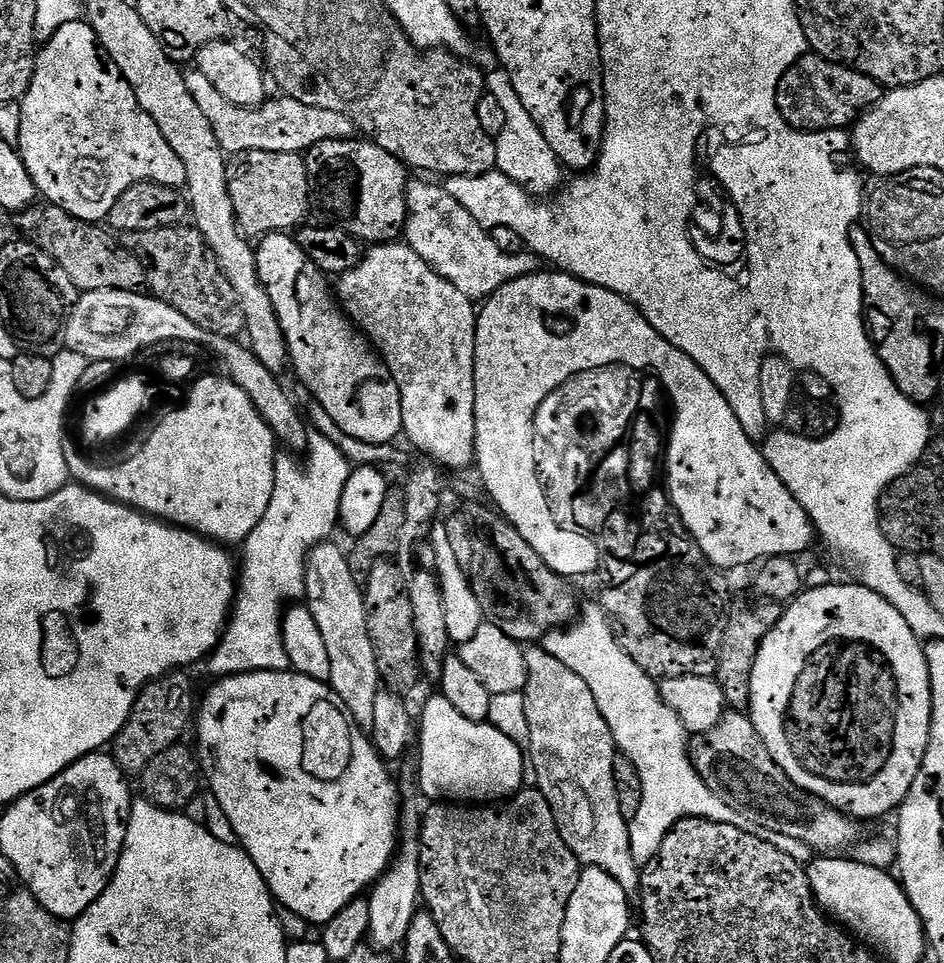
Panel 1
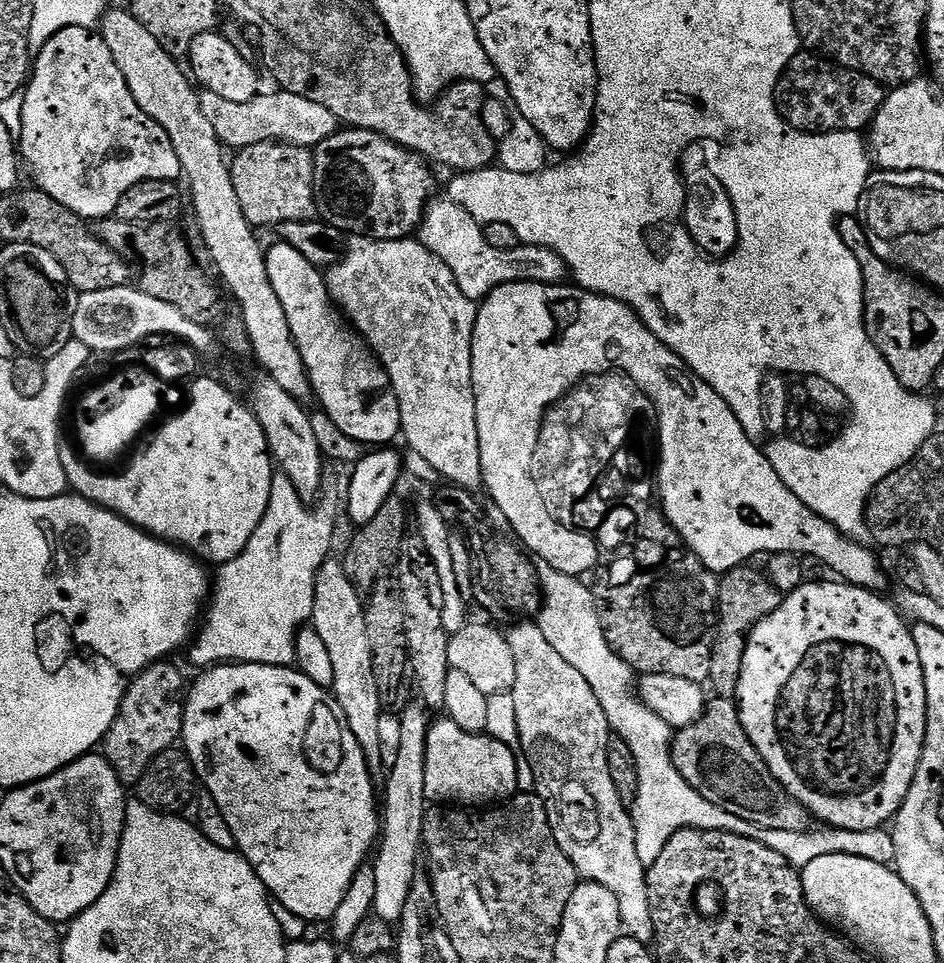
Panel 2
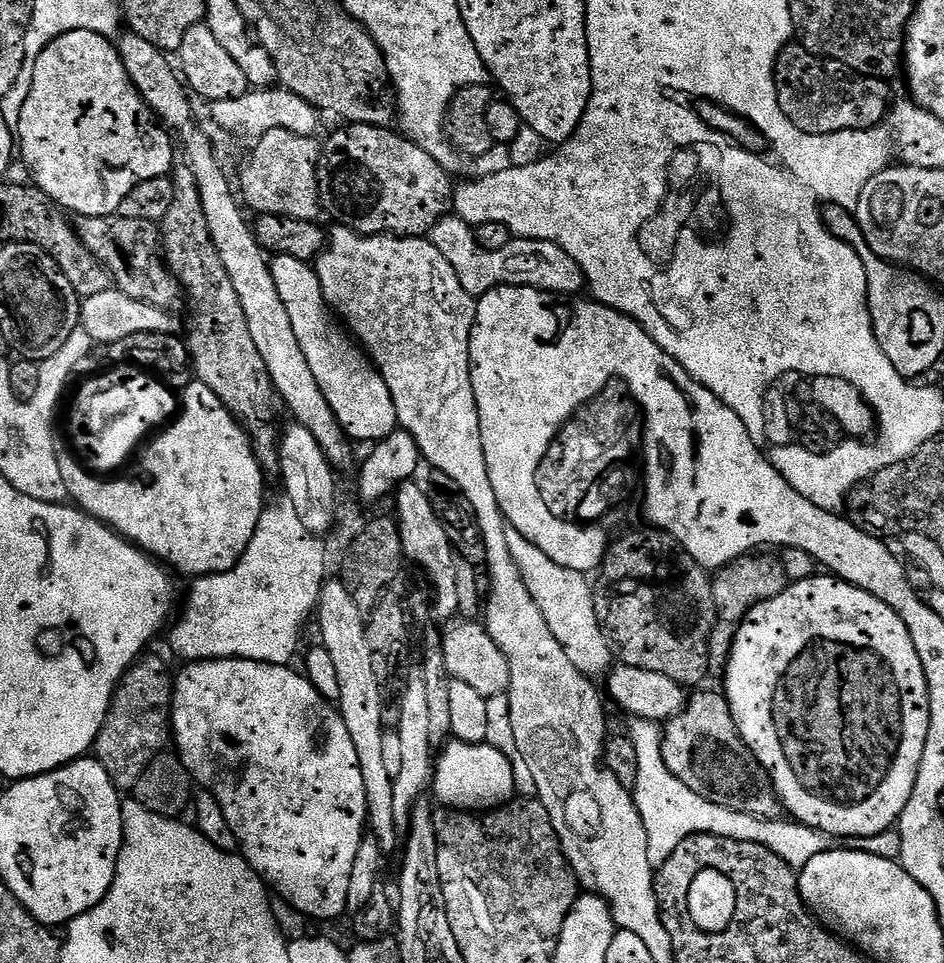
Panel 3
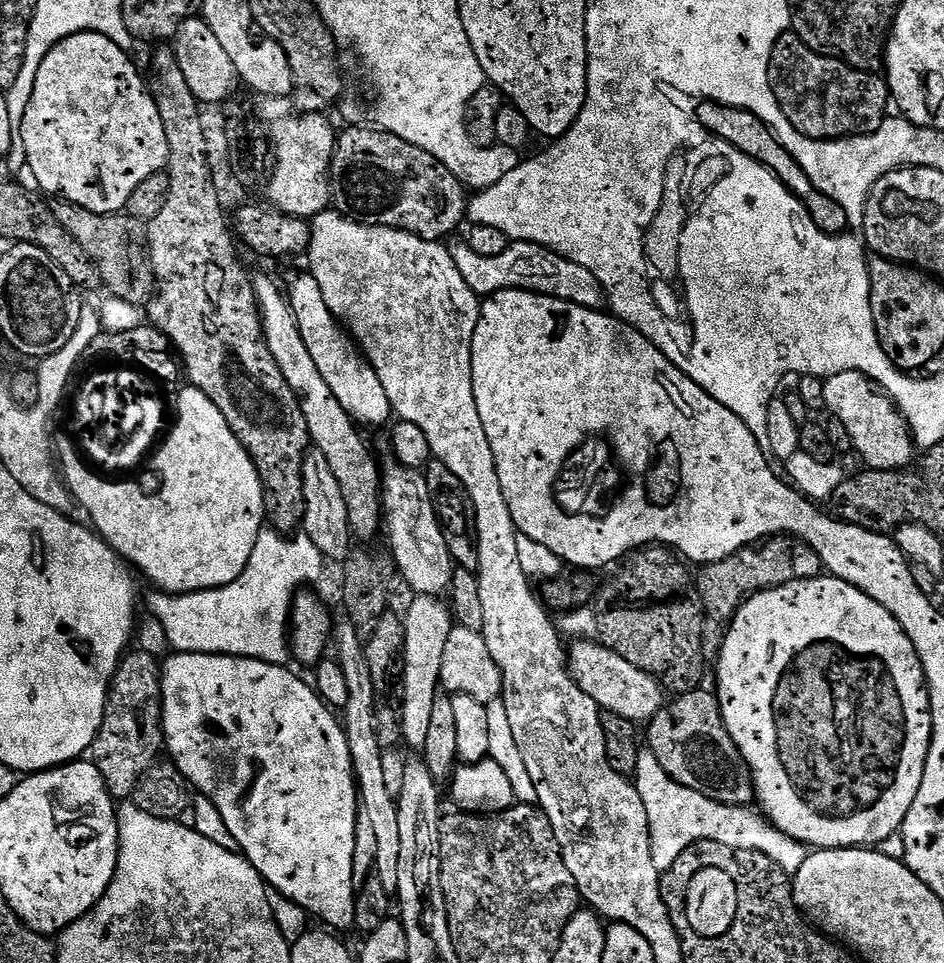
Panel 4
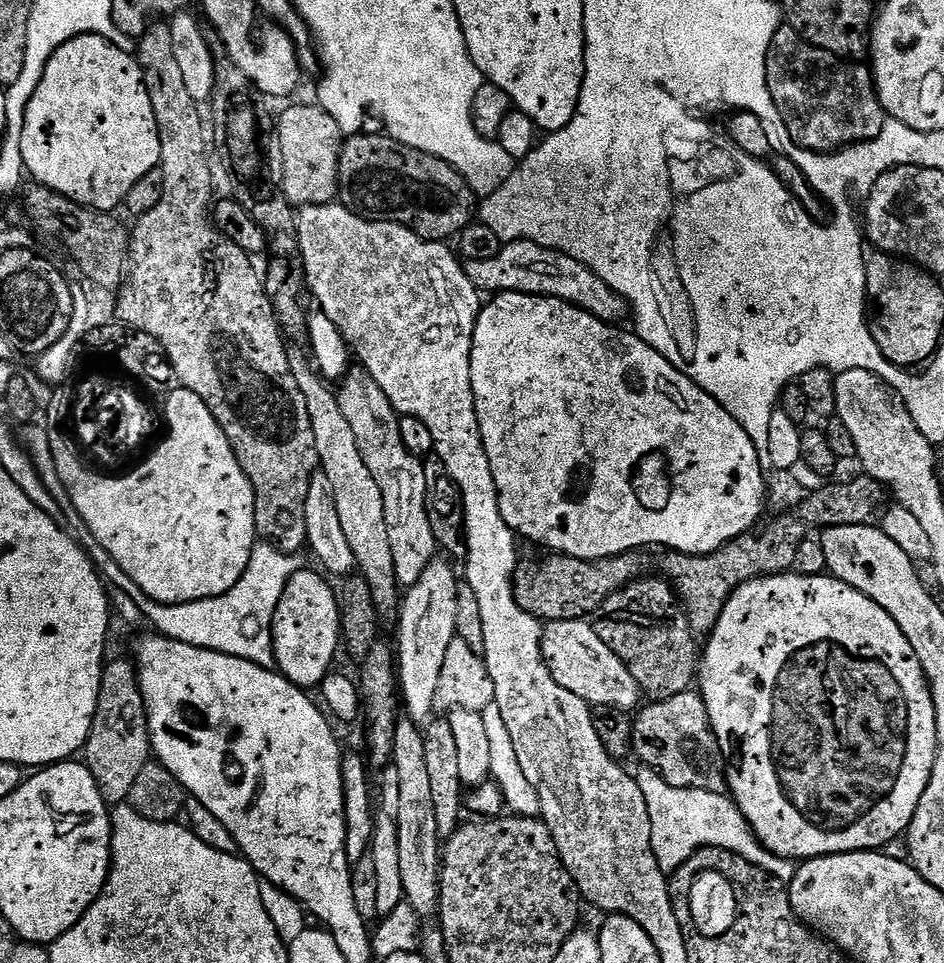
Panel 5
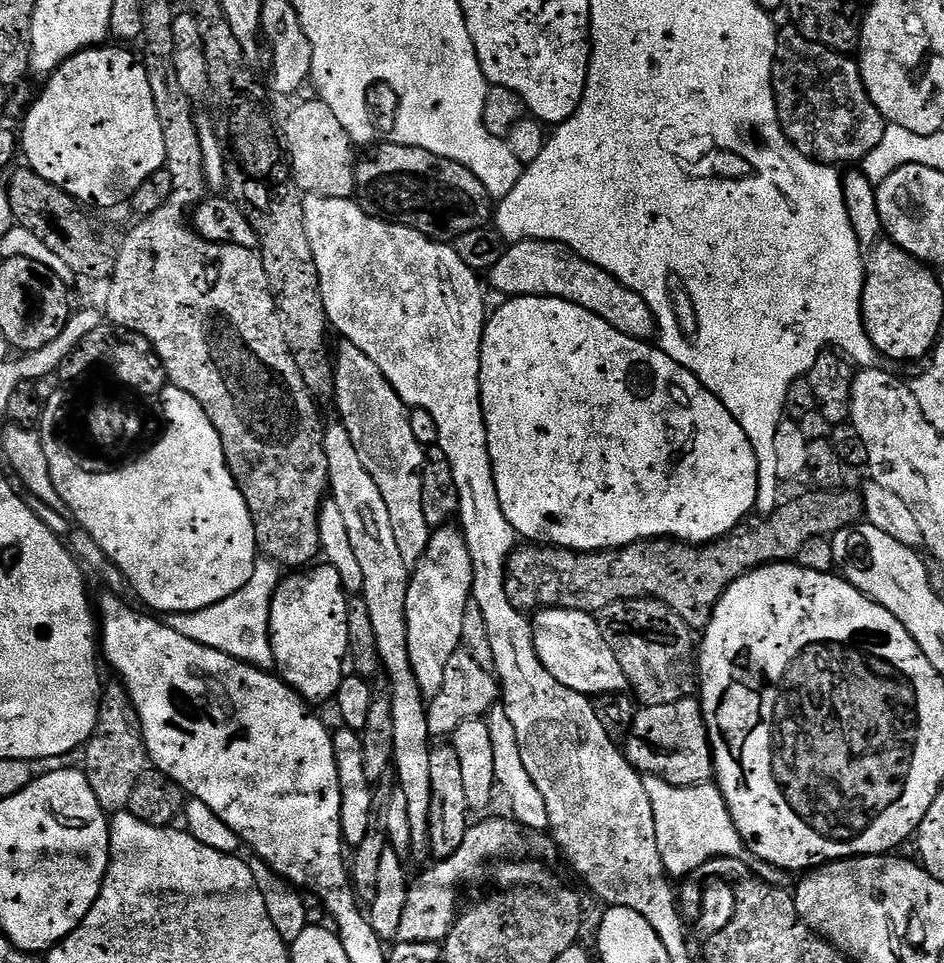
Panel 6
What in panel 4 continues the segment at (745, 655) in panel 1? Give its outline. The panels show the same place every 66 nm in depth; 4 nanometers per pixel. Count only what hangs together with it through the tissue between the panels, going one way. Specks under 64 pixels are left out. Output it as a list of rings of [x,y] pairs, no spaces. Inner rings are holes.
[[[768,538],[759,546],[749,546],[718,562],[703,565],[695,573],[696,591],[700,593],[700,601],[704,604],[702,650],[705,657],[719,657],[728,625],[753,592],[765,592],[796,579],[792,545],[793,541],[788,538]]]

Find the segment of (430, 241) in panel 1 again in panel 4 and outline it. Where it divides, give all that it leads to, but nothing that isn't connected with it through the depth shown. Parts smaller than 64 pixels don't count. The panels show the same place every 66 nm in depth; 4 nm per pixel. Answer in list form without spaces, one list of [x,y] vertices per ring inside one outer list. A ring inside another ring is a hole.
[[[460,242],[451,245],[450,251],[454,266],[458,266],[458,274],[466,278],[466,286],[470,286],[470,290],[474,290],[481,298],[487,298],[502,290],[521,288],[524,292],[553,296],[559,300],[574,302],[578,306],[597,310],[605,307],[606,297],[598,278],[594,278],[594,274],[590,274],[586,266],[578,266],[578,262],[570,262],[570,258],[551,252],[549,248],[512,242],[503,254],[498,254],[498,258],[482,258],[482,254],[474,254],[474,250],[470,250],[468,243]]]

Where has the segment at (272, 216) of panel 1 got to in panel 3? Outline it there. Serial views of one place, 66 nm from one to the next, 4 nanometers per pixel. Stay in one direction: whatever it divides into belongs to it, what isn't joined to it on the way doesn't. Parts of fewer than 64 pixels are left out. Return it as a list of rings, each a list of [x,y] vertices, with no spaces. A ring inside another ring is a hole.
[[[270,130],[255,141],[252,153],[238,180],[242,200],[256,214],[278,214],[299,220],[321,219],[320,153],[322,144],[316,136],[299,136],[290,130]]]

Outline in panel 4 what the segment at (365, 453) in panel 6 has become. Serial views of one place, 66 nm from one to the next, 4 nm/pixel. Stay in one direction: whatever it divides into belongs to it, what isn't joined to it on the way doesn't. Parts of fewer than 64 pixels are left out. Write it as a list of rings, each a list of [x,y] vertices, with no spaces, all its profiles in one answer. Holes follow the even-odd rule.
[[[391,462],[392,464],[383,465],[382,468],[382,520],[386,525],[386,532],[388,528],[388,544],[392,547],[392,560],[396,563],[396,568],[400,571],[400,576],[413,588],[413,593],[416,596],[439,596],[443,597],[445,593],[451,589],[452,586],[452,571],[454,569],[454,563],[450,550],[446,546],[446,538],[443,537],[443,530],[439,526],[439,520],[434,512],[434,506],[431,502],[430,490],[427,488],[427,478],[425,473],[418,468],[408,468],[402,463]]]

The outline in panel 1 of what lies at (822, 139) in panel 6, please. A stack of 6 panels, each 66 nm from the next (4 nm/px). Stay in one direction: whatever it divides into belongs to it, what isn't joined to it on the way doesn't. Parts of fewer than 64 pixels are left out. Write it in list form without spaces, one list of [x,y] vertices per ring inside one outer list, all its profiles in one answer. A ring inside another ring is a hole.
[[[804,54],[799,60],[792,61],[786,74],[778,82],[776,105],[791,128],[805,132],[844,130],[869,108],[874,107],[884,93],[885,89],[866,74],[858,74],[852,68],[835,64],[815,54]]]

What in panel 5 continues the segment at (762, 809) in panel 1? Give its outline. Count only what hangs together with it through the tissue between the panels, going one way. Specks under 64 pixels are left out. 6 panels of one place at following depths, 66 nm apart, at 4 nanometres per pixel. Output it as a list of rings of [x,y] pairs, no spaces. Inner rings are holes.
[[[699,691],[674,694],[674,698],[648,702],[639,709],[634,720],[632,747],[640,755],[640,764],[652,768],[675,788],[693,788],[707,792],[729,791],[726,752],[720,747],[706,702]]]

